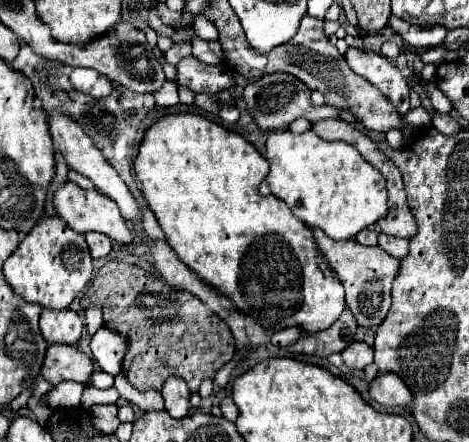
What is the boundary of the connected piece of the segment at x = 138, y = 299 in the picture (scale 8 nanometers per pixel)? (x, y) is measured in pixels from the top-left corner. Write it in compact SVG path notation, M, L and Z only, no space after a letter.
M109 260L99 268L91 288L85 290L81 308L85 310L99 304L105 326L129 340L123 358L123 376L133 388L143 392L161 390L169 376L179 376L187 382L191 392L197 392L203 380L213 380L217 370L233 358L235 338L225 320L189 292L187 304L183 294L171 302L163 292L153 292L155 280L157 278L151 272L141 270L135 264Z

